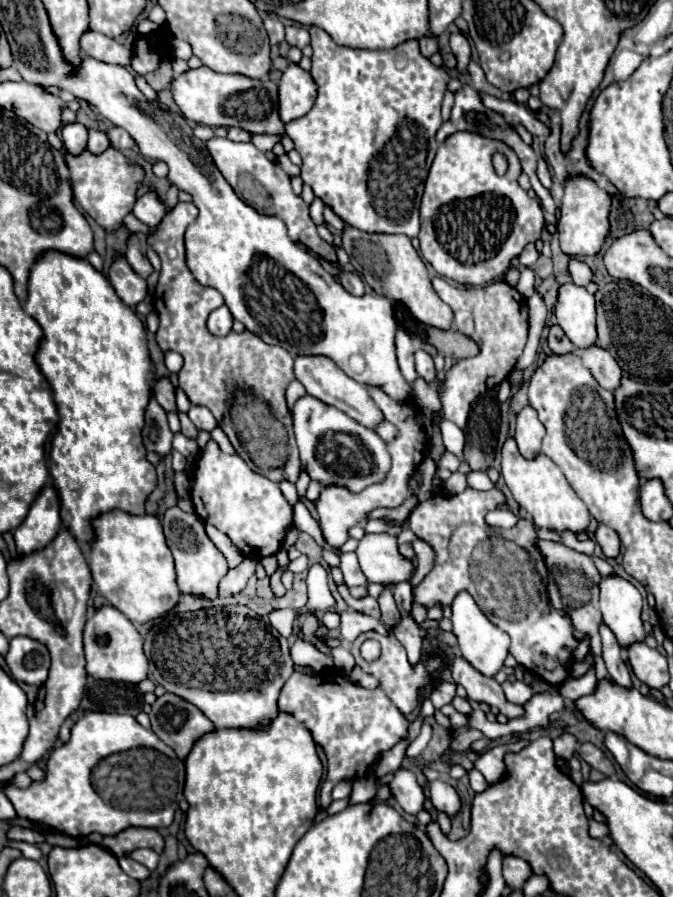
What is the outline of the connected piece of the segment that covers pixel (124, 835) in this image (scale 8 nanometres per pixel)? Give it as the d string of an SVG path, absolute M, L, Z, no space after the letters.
M126 828L116 836L106 836L102 840L102 846L108 848L118 858L136 848L152 848L154 852L162 854L164 836L160 834L160 830L154 830L154 828Z

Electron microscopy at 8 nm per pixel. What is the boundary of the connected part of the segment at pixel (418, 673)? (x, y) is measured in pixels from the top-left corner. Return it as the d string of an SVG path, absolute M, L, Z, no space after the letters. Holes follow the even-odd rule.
M366 632L366 634L360 634L354 642L352 642L352 656L356 658L356 666L360 666L364 672L376 676L380 680L380 688L384 688L384 692L388 692L388 698L404 712L404 714L410 714L416 706L418 706L418 700L420 700L420 688L424 688L426 684L430 684L432 680L432 672L440 668L442 660L440 658L430 658L428 662L420 662L416 668L412 668L408 664L408 658L406 658L406 648L396 640L394 634L388 634L388 636L380 636L376 632ZM368 638L374 638L382 644L382 656L376 660L376 662L366 662L362 656L360 656L360 646L364 640Z

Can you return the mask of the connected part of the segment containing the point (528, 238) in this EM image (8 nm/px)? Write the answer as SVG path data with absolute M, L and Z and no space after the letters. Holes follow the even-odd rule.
M456 132L440 144L436 158L430 166L420 204L422 228L418 234L422 258L426 258L440 276L468 286L488 284L506 274L506 270L510 268L510 260L520 256L520 252L528 242L536 242L540 238L540 232L544 230L544 214L540 202L536 198L530 198L528 192L520 188L518 184L520 172L522 168L516 152L500 140L492 140L476 132ZM494 152L506 154L510 162L508 172L504 176L498 176L494 172L492 166Z

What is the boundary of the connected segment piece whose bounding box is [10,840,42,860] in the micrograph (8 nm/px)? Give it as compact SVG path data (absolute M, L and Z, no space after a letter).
M12 840L10 846L12 846L12 848L18 848L18 850L22 852L22 856L24 856L24 858L30 858L30 860L40 860L40 856L42 856L40 850L38 850L36 846L28 844L28 842L16 842L16 840Z

